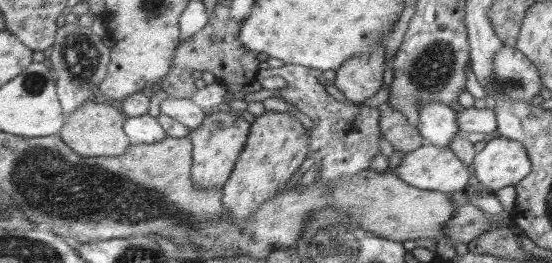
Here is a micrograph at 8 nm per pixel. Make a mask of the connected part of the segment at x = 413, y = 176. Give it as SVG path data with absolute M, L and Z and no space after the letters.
M432 142L406 153L402 164L394 168L393 172L416 188L448 194L462 189L466 190L472 175L469 166L452 149L435 145Z

